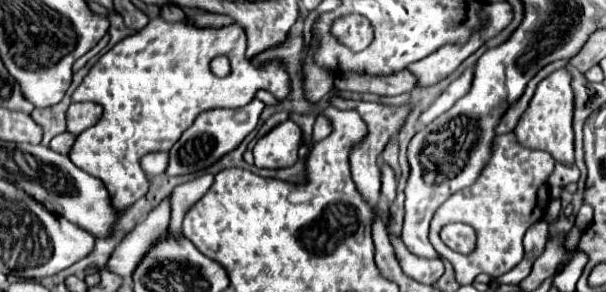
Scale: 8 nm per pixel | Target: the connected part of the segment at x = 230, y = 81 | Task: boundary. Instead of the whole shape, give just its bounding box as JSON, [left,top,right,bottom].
[69,16,289,212]

